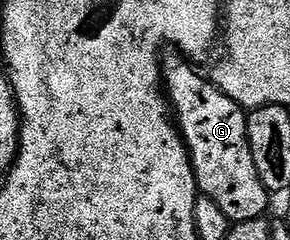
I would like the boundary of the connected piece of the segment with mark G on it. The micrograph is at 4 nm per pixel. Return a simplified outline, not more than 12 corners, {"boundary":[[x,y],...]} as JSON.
{"boundary":[[181,54],[161,60],[199,192],[263,218],[247,108]]}

